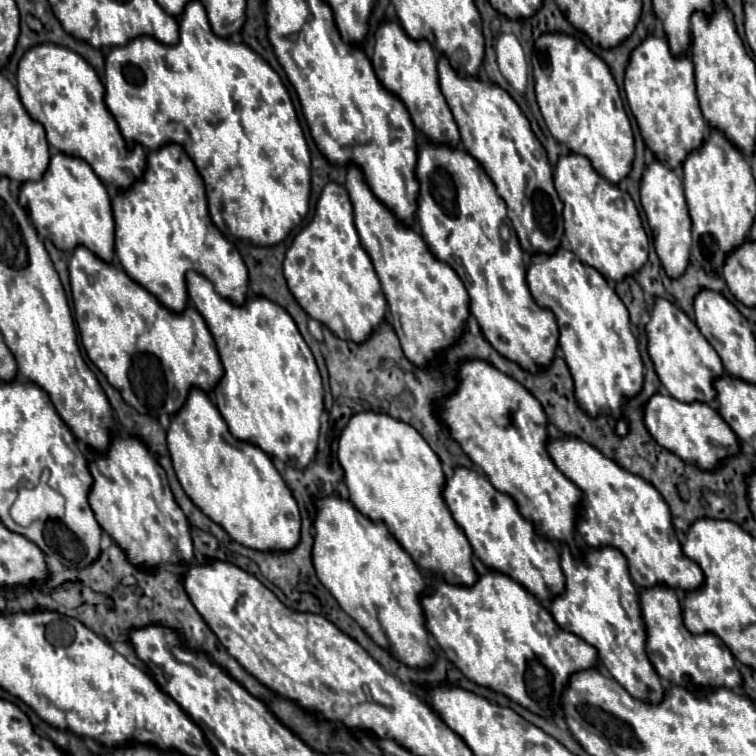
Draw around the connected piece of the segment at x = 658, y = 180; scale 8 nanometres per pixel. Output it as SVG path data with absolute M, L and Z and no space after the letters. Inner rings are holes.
M654 160L644 176L642 176L642 208L648 218L648 226L654 236L654 248L662 262L662 268L668 276L680 278L684 274L684 268L690 262L690 246L692 246L692 232L690 232L690 216L684 200L682 180L680 174L670 170L666 164Z

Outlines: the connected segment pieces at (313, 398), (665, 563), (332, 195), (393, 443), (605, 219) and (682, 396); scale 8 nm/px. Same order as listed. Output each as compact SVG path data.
M188 272L186 282L190 302L206 320L224 366L224 376L214 388L214 400L232 436L256 444L292 468L304 470L318 446L324 388L314 356L292 316L266 298L234 306L214 292L210 280L196 272Z
M578 438L550 440L548 452L558 470L586 496L580 508L578 534L588 546L610 546L620 550L628 560L632 580L642 590L668 586L690 592L704 584L704 572L700 572L700 566L694 560L684 556L672 526L670 508L652 484L626 472L616 462L602 456L602 452Z
M334 182L322 190L314 220L288 248L284 258L284 278L300 308L330 332L336 332L340 340L360 344L360 340L368 340L386 318L386 298L372 260L360 246L352 202Z
M366 412L354 414L340 436L338 460L344 468L344 482L348 486L352 504L372 522L384 522L390 536L412 556L412 560L420 568L456 586L476 584L478 572L472 562L470 542L454 522L442 498L444 484L446 484L442 464L434 454L434 450L410 424L394 420L388 414L366 414Z
M580 154L560 156L554 168L554 184L564 202L564 234L580 262L596 268L610 282L622 282L646 264L648 236L628 192L606 182Z
M656 298L650 310L648 330L648 352L654 362L656 374L666 386L666 390L680 402L714 402L716 388L714 382L724 376L724 366L716 350L702 336L696 324L674 304L664 298Z

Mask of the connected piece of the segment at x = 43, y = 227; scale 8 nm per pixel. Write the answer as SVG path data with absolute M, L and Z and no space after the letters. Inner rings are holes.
M56 154L50 160L50 166L42 180L24 182L20 186L20 206L28 210L32 224L36 226L42 238L52 240L52 244L62 252L72 252L84 244L88 250L96 252L102 260L112 260L114 244L114 220L112 220L112 202L104 182L96 172L80 158L66 154Z

